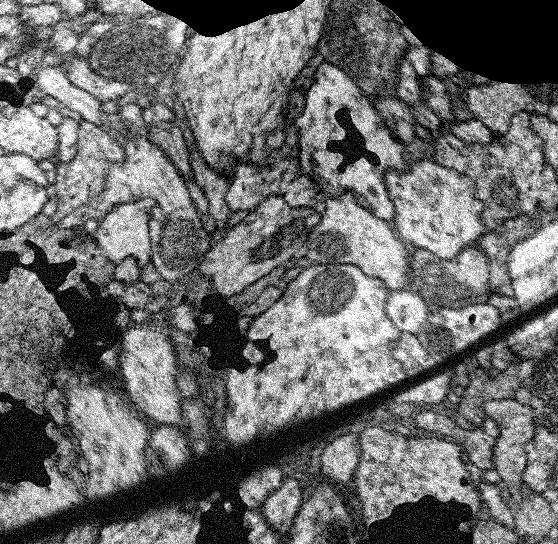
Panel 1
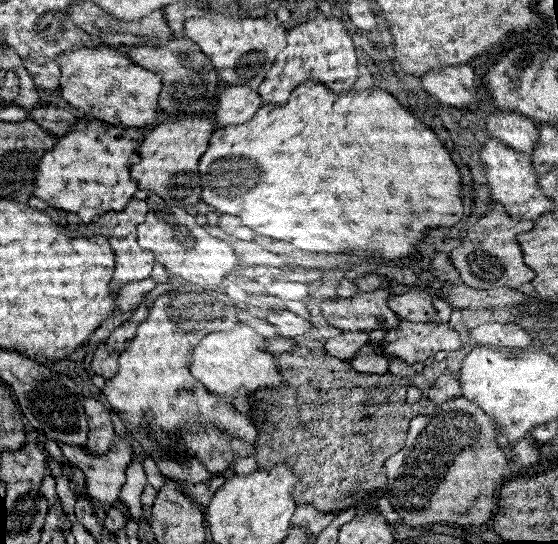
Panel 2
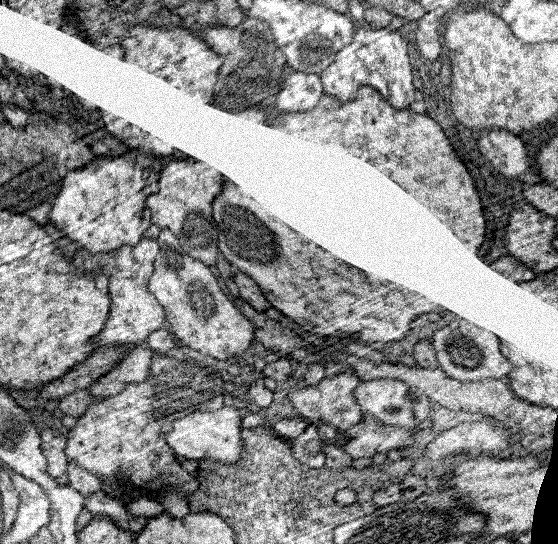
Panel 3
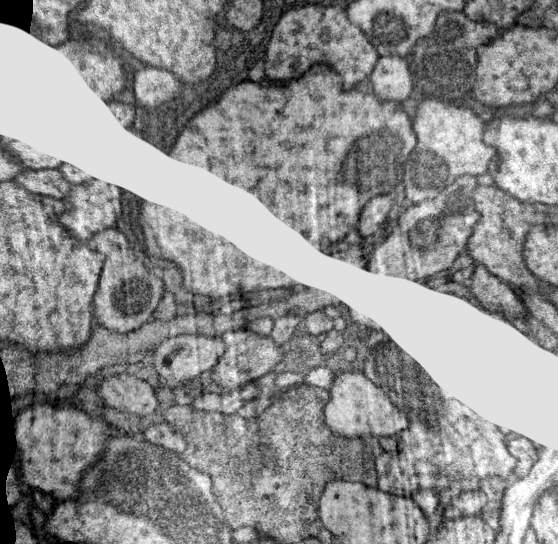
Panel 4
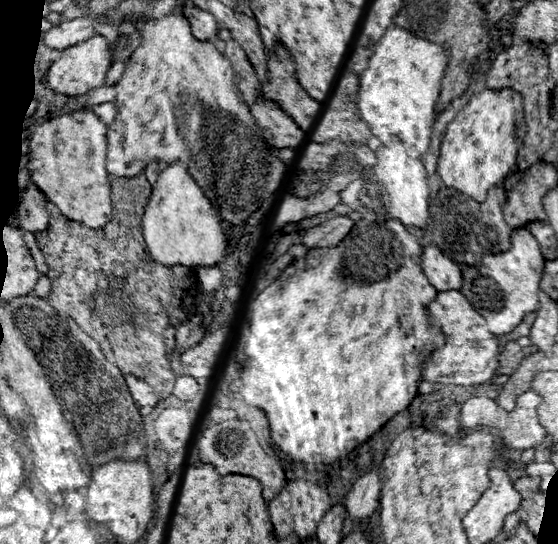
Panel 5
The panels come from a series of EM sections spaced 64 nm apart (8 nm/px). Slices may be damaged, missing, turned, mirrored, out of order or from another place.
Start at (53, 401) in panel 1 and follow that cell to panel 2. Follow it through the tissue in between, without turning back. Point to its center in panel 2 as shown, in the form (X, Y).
(399, 369)

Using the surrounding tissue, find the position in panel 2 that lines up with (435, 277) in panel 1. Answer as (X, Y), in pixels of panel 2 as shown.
(185, 85)

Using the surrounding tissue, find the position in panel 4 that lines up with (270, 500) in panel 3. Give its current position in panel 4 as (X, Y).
(289, 458)

